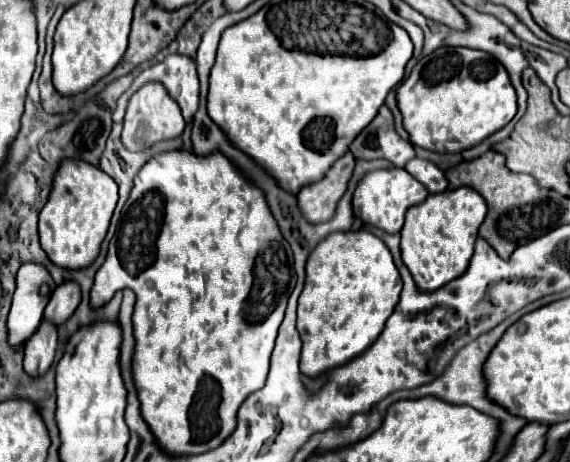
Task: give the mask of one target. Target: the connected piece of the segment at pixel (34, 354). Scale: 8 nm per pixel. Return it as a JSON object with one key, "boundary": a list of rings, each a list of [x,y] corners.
{"boundary":[[[42,320],[38,330],[24,342],[24,370],[30,376],[42,376],[50,368],[56,352],[56,326]]]}

